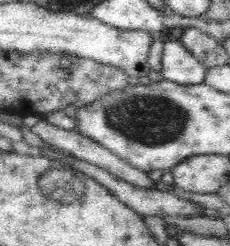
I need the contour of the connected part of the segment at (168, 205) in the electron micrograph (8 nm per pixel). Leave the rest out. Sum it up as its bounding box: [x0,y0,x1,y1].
[33,145,204,218]

